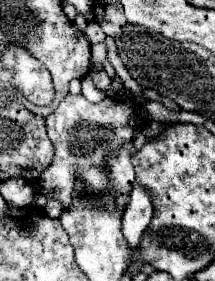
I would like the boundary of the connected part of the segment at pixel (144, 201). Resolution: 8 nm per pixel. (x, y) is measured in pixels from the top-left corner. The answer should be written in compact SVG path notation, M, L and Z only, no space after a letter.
M134 184L130 192L130 202L122 216L122 232L132 250L138 248L140 238L150 224L152 212L152 192L148 192L148 188L144 188L142 184Z

